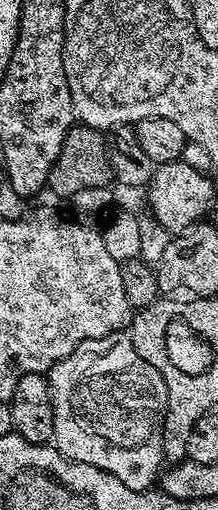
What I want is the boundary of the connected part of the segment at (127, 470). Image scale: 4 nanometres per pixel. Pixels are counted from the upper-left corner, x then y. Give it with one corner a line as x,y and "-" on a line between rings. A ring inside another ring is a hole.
113,333
109,337
87,339
83,343
79,343
62,361
56,362
53,368
48,370
49,394
53,400
53,441
63,456
71,461
82,461
91,467
99,467
103,471
115,475
124,485
132,489
143,490
150,488
154,484
155,478
162,468
161,461
163,462
165,409
169,406
169,400
167,399
167,391
169,389
165,386
165,374
161,372
156,364
152,365
151,362
152,360
139,356
136,344
132,340
129,342
125,335

